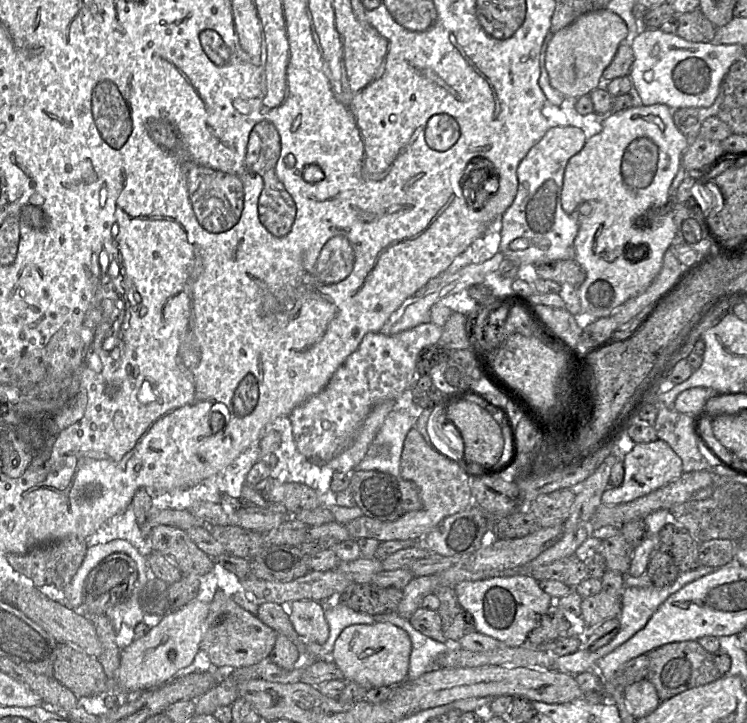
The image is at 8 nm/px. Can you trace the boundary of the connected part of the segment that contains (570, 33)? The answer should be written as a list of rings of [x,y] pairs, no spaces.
[[[601,9],[583,14],[573,23],[552,35],[545,54],[545,67],[552,88],[564,97],[579,98],[590,93],[602,83],[602,73],[610,64],[616,51],[628,36],[628,28],[620,16]]]

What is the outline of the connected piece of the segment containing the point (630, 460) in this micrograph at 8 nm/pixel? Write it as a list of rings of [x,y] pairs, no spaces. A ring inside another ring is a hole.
[[[660,439],[649,443],[624,446],[622,461],[624,466],[623,482],[620,486],[607,488],[603,492],[601,496],[603,505],[630,502],[669,484],[683,474],[681,458],[666,442]]]

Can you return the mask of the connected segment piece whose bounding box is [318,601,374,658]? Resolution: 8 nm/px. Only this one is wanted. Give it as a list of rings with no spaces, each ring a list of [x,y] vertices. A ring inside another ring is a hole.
[[[318,601],[323,604],[325,618],[329,625],[329,636],[322,645],[324,657],[330,658],[335,641],[341,632],[348,626],[354,624],[373,624],[374,616],[355,612],[339,601]]]

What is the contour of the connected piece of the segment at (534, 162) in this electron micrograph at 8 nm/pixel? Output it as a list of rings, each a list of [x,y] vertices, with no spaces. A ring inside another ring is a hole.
[[[550,127],[517,168],[518,189],[514,201],[501,217],[499,250],[505,259],[522,268],[522,275],[523,269],[531,269],[535,263],[574,258],[578,224],[576,218],[562,209],[561,191],[566,165],[586,141],[586,135],[578,127]]]

